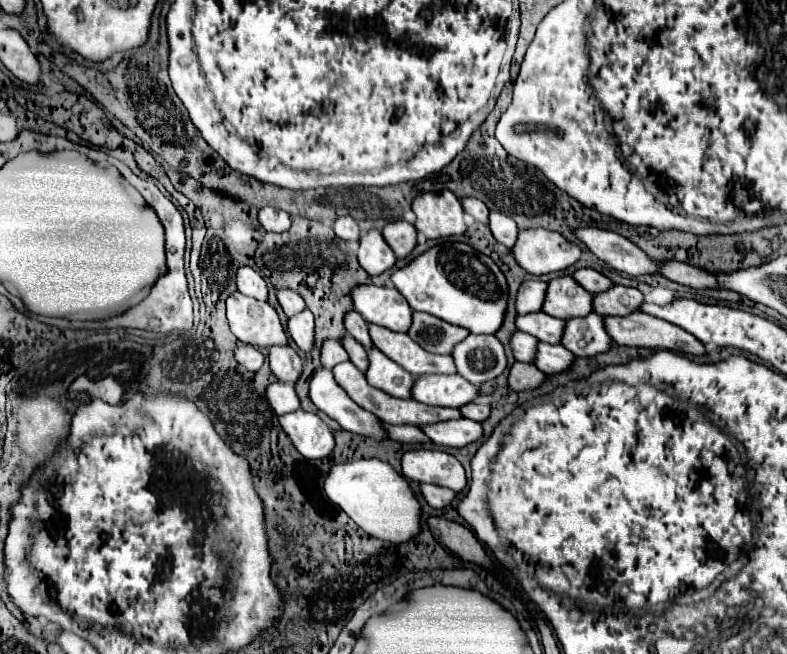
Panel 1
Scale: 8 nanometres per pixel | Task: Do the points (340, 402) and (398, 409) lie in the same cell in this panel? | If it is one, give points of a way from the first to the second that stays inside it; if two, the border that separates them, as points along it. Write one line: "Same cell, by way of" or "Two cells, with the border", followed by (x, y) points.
Two cells, with the border (332, 369), (337, 384), (347, 392), (349, 398), (361, 406), (361, 408), (365, 408), (365, 410), (375, 414), (384, 424)

